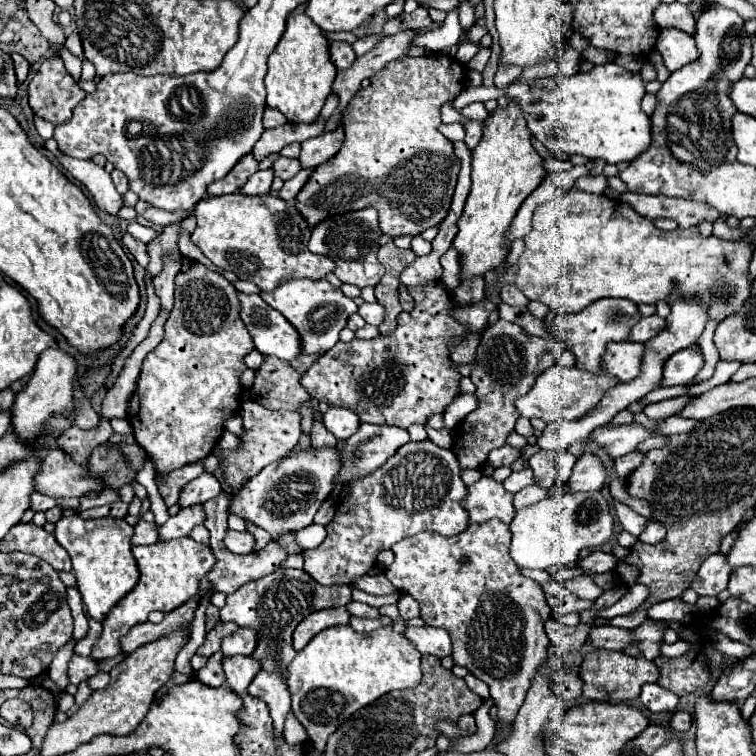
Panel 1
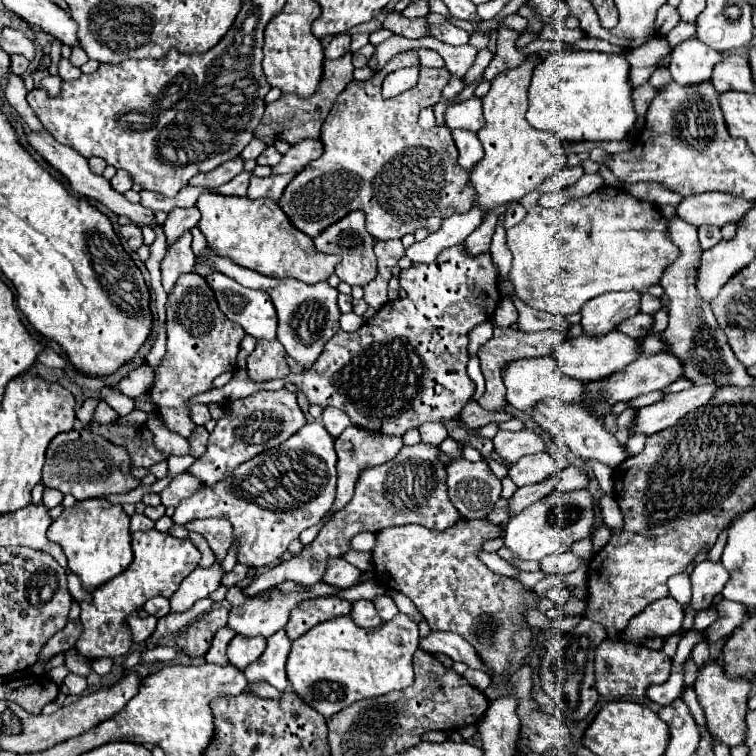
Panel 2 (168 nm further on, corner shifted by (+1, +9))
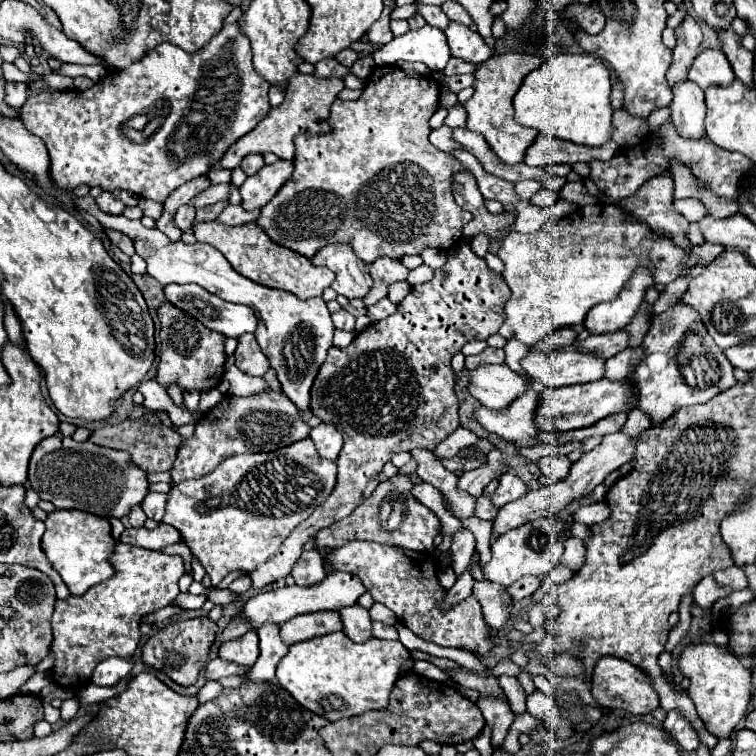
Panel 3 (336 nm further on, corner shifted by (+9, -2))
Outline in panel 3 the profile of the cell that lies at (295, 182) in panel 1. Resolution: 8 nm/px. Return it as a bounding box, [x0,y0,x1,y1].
[219,203,261,225]

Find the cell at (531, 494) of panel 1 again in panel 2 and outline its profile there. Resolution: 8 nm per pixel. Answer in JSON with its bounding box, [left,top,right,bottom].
[483,500,509,524]

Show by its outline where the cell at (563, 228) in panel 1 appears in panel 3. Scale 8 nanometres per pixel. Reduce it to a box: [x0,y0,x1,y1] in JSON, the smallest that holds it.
[497,203,723,347]

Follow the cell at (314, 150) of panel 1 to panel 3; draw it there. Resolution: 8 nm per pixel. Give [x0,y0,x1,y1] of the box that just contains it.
[239,161,293,211]

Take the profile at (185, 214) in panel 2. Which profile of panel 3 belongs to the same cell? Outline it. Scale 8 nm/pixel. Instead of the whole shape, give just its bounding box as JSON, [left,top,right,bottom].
[173,205,195,231]

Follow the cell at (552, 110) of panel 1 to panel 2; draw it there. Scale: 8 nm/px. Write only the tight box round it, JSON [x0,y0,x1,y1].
[527,50,637,142]

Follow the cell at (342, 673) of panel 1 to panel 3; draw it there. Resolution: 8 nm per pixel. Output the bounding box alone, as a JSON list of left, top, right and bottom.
[277,631,411,721]

